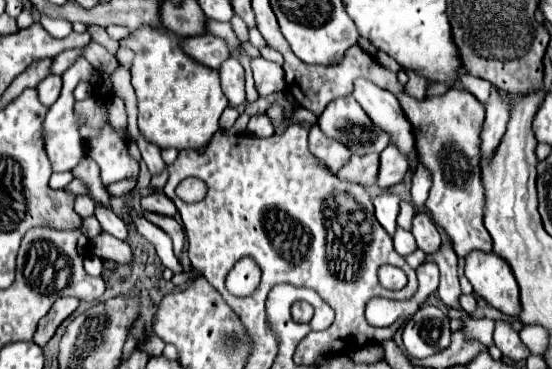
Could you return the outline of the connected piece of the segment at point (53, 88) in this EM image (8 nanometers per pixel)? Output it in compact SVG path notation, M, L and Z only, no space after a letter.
M48 76L38 86L38 96L44 106L52 106L62 90L62 76Z

